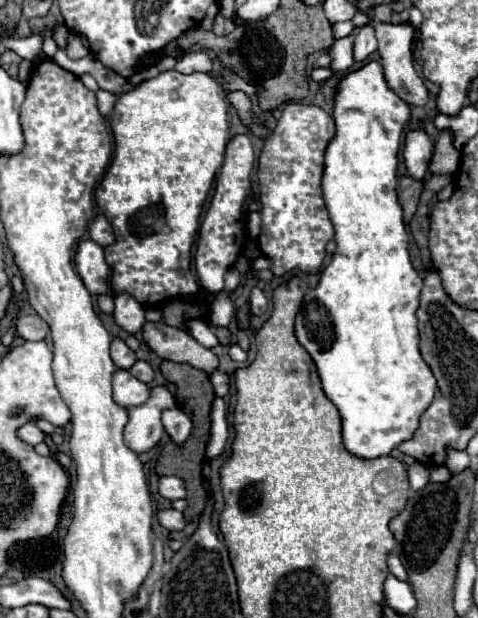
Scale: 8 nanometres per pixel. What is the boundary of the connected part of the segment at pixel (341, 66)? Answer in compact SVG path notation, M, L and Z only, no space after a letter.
M354 28L348 36L334 40L330 54L332 54L332 70L334 72L346 72L352 64L354 64L354 54L352 54L352 46L354 46L354 38L358 34L358 28Z

